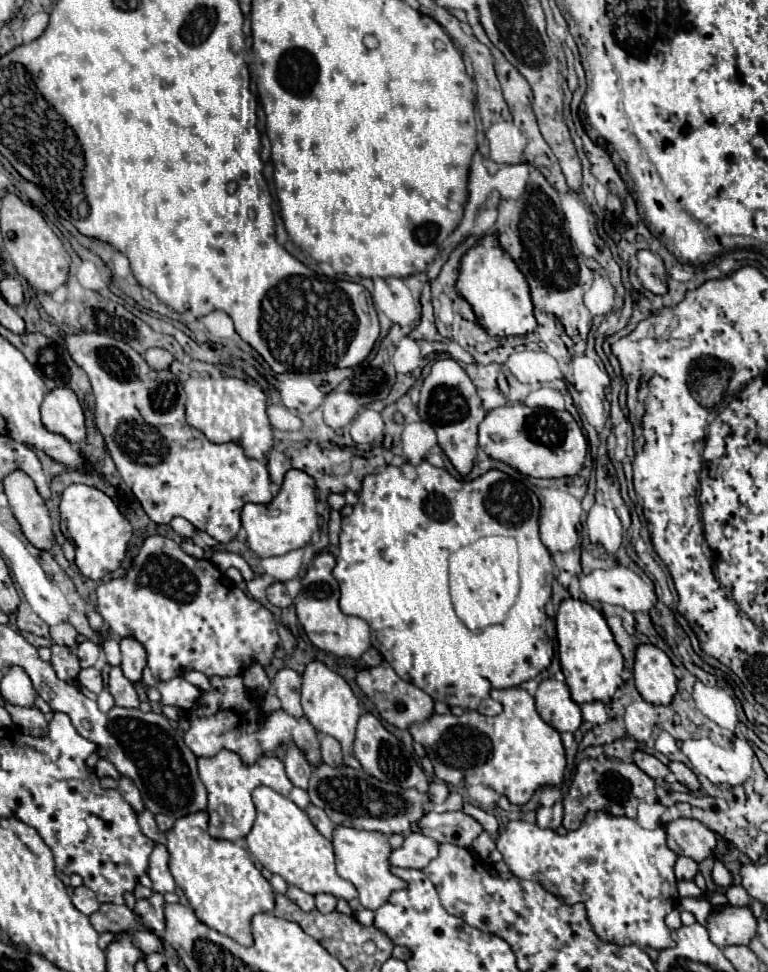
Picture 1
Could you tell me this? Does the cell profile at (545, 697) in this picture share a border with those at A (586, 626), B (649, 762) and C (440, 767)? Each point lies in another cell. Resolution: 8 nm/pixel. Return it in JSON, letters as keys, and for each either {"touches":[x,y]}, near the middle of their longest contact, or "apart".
{"A":{"touches":[570,695]},"B":"apart","C":{"touches":[541,717]}}

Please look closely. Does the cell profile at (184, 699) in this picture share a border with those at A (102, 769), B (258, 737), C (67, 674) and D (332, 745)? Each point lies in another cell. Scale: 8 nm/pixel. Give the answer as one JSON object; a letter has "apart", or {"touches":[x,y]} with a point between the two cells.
{"A":"apart","B":{"touches":[197,704]},"C":"apart","D":"apart"}

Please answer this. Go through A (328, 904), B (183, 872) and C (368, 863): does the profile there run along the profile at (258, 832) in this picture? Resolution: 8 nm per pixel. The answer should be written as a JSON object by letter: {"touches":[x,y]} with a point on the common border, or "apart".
{"A":{"touches":[327,893]},"B":{"touches":[252,857]},"C":{"touches":[337,872]}}

